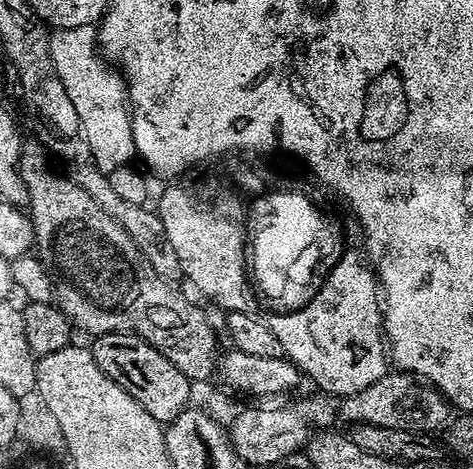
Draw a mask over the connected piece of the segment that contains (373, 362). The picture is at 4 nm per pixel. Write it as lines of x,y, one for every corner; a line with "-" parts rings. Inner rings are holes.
342,254
317,295
303,309
265,318
267,328
271,328
271,332
279,336
279,344
283,344
284,357
295,363
302,375
317,374
313,378
316,389
326,394
359,394
387,373
379,283
372,265
358,254
-
341,350
353,350
353,374
333,374
341,362

